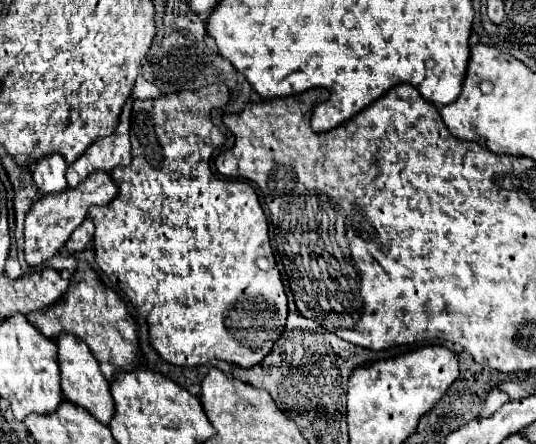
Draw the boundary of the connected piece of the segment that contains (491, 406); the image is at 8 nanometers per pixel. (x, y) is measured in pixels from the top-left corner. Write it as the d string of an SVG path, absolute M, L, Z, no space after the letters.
M493 389L491 393L489 393L489 397L487 397L487 401L485 401L485 407L483 407L483 411L481 411L481 417L489 417L489 415L493 415L501 405L505 405L509 401L509 395L505 393L505 391L501 391L501 389Z

